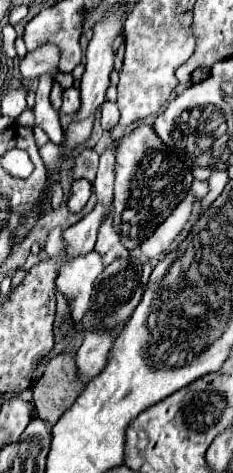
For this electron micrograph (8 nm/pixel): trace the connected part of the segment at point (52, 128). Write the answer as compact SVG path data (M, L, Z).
M41 75L39 85L37 85L37 101L35 101L33 113L35 113L35 125L41 127L49 135L50 141L60 145L64 139L64 132L59 125L59 113L51 107L51 101L49 101L51 87L53 87L53 77Z

